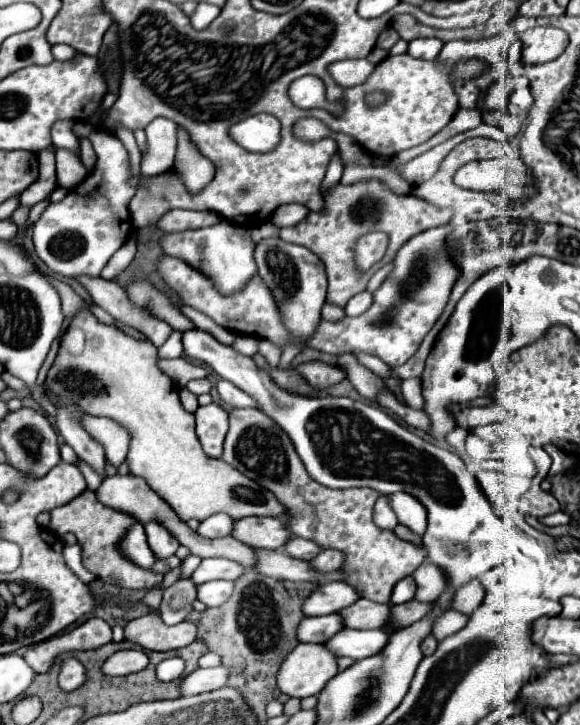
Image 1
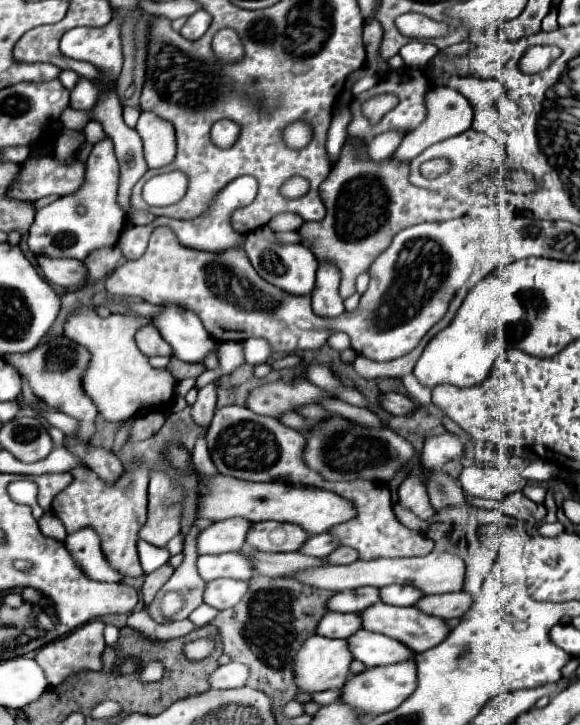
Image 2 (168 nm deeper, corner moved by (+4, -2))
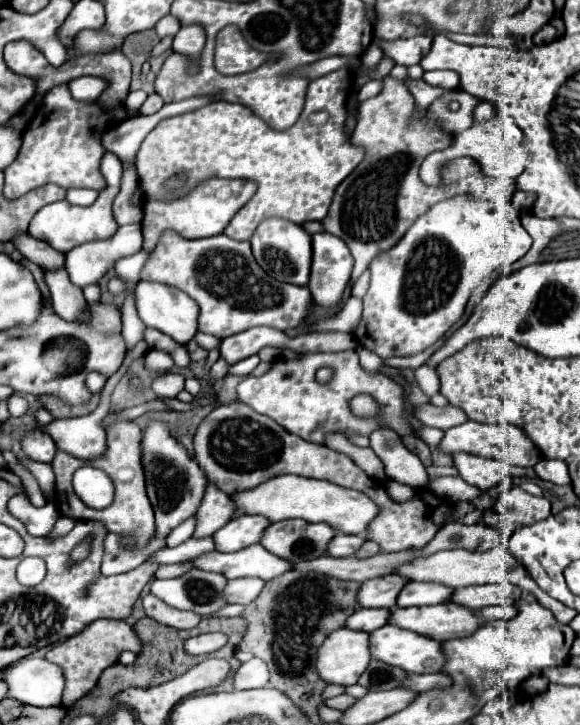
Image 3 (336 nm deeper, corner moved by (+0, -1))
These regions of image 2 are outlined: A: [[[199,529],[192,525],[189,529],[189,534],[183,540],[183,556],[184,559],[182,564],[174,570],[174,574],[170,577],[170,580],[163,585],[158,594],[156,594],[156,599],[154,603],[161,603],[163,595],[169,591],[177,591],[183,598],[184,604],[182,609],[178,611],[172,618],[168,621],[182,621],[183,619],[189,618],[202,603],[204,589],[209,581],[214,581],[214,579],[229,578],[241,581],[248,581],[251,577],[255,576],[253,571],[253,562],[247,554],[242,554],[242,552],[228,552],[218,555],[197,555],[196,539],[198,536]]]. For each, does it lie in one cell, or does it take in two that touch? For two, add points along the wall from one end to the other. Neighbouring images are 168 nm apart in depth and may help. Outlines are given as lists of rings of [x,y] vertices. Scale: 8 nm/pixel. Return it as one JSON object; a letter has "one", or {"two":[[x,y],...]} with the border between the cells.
{"A":{"two":[[198,556],[196,570],[207,581]]}}

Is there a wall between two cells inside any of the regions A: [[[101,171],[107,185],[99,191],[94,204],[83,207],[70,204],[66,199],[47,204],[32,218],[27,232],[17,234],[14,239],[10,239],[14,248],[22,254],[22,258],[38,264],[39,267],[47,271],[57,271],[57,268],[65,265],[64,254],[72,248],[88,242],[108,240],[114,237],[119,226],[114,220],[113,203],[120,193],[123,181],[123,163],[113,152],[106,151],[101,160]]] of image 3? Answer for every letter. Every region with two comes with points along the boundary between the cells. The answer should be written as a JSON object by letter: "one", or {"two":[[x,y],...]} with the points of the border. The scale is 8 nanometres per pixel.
{"A":{"two":[[27,231],[35,237],[43,239],[63,254]]}}

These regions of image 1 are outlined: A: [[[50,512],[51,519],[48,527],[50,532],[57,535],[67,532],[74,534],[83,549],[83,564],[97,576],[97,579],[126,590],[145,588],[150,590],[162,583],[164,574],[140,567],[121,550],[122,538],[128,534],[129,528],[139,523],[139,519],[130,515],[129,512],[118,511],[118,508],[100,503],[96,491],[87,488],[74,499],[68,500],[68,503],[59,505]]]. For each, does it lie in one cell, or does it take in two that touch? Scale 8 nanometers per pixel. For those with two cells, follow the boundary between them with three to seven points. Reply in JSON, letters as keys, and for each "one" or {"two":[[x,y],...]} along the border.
{"A":"one"}

